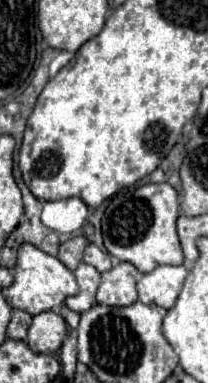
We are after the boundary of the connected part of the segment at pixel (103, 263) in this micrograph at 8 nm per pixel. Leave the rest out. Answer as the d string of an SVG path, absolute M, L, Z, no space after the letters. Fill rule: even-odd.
M88 244L84 250L84 262L94 266L98 272L106 272L112 268L112 258L108 252L102 252L96 244Z

